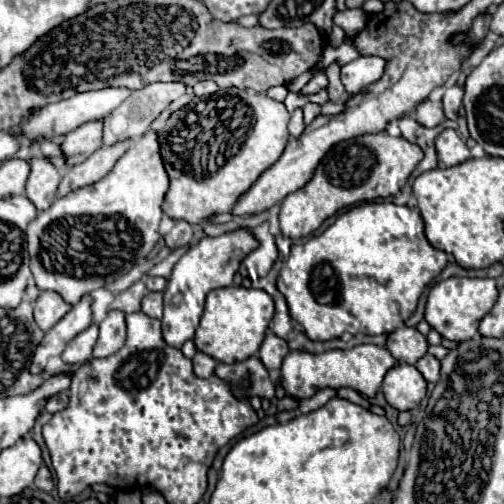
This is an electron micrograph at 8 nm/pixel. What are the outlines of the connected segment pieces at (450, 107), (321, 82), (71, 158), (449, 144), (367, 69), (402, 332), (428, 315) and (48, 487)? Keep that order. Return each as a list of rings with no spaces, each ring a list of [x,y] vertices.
[[[448,86],[446,88],[444,98],[442,98],[442,106],[444,106],[446,118],[456,120],[458,110],[460,110],[460,104],[462,104],[462,94],[464,94],[464,90],[458,88],[458,86]]]
[[[318,72],[318,74],[312,76],[312,80],[310,80],[298,94],[300,94],[300,96],[312,96],[312,94],[318,94],[320,90],[326,88],[326,84],[328,84],[326,74],[324,74],[324,72]]]
[[[102,120],[82,124],[80,128],[66,134],[62,152],[68,158],[68,166],[84,162],[96,148],[102,148]]]
[[[450,128],[444,130],[436,138],[436,154],[444,166],[456,166],[456,164],[462,164],[470,158],[468,146],[460,140],[456,130],[450,130]]]
[[[360,56],[342,66],[340,80],[348,94],[360,92],[366,84],[376,82],[384,72],[384,60],[378,56]]]
[[[402,326],[402,328],[388,334],[386,348],[396,360],[416,364],[416,360],[420,360],[426,354],[428,342],[416,328]]]
[[[448,278],[430,288],[424,320],[436,332],[440,332],[442,338],[452,342],[464,342],[478,332],[478,324],[492,310],[496,296],[496,280],[492,278]]]
[[[44,464],[40,466],[40,470],[38,470],[38,474],[36,474],[34,486],[40,488],[40,490],[44,490],[44,492],[52,492],[52,488],[54,488],[54,482],[52,482],[52,476],[50,476],[50,470],[48,470]]]

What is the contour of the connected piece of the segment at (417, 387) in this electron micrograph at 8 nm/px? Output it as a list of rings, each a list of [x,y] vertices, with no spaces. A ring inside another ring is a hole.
[[[396,364],[388,370],[382,382],[382,392],[392,408],[414,410],[426,396],[426,380],[414,366]]]

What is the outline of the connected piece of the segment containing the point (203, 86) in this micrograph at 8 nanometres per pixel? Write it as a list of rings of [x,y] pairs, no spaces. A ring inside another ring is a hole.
[[[203,80],[193,87],[195,96],[206,99],[219,92],[217,84],[213,80]]]

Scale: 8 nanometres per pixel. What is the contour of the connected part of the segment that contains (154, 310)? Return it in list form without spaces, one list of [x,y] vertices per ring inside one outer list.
[[[150,292],[148,296],[144,296],[144,300],[142,300],[142,312],[146,316],[160,318],[162,316],[162,292]]]

